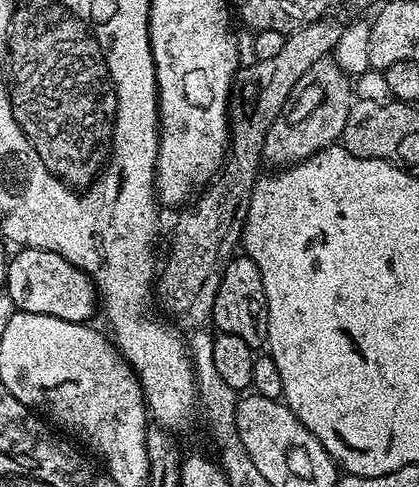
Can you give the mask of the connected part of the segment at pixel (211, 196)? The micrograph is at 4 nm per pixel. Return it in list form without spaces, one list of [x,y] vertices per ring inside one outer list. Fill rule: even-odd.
[[[322,18],[288,33],[279,54],[272,58],[254,59],[253,64],[246,68],[245,65],[238,67],[237,75],[233,77],[225,163],[178,218],[173,228],[169,261],[166,264],[164,261],[155,284],[155,300],[157,296],[157,304],[162,308],[160,311],[182,330],[201,330],[210,323],[223,270],[238,251],[245,232],[253,186],[259,179],[260,168],[263,168],[263,142],[267,138],[267,130],[271,130],[271,122],[275,122],[283,110],[295,82],[299,82],[315,62],[326,59],[339,42],[343,24],[333,19]]]

